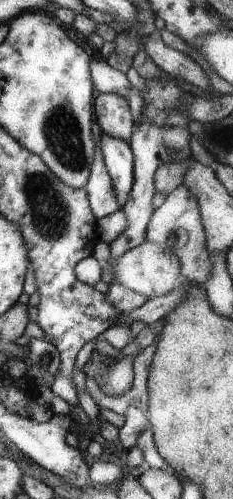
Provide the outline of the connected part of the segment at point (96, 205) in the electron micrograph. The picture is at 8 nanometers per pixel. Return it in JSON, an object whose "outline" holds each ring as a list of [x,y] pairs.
{"outline":[[[99,125],[93,129],[96,133],[96,151],[94,163],[91,168],[91,178],[88,180],[88,186],[84,191],[88,193],[88,203],[91,211],[101,219],[103,216],[109,216],[119,212],[122,208],[119,206],[114,186],[107,172],[103,155],[101,154],[100,140],[104,135]]]}

